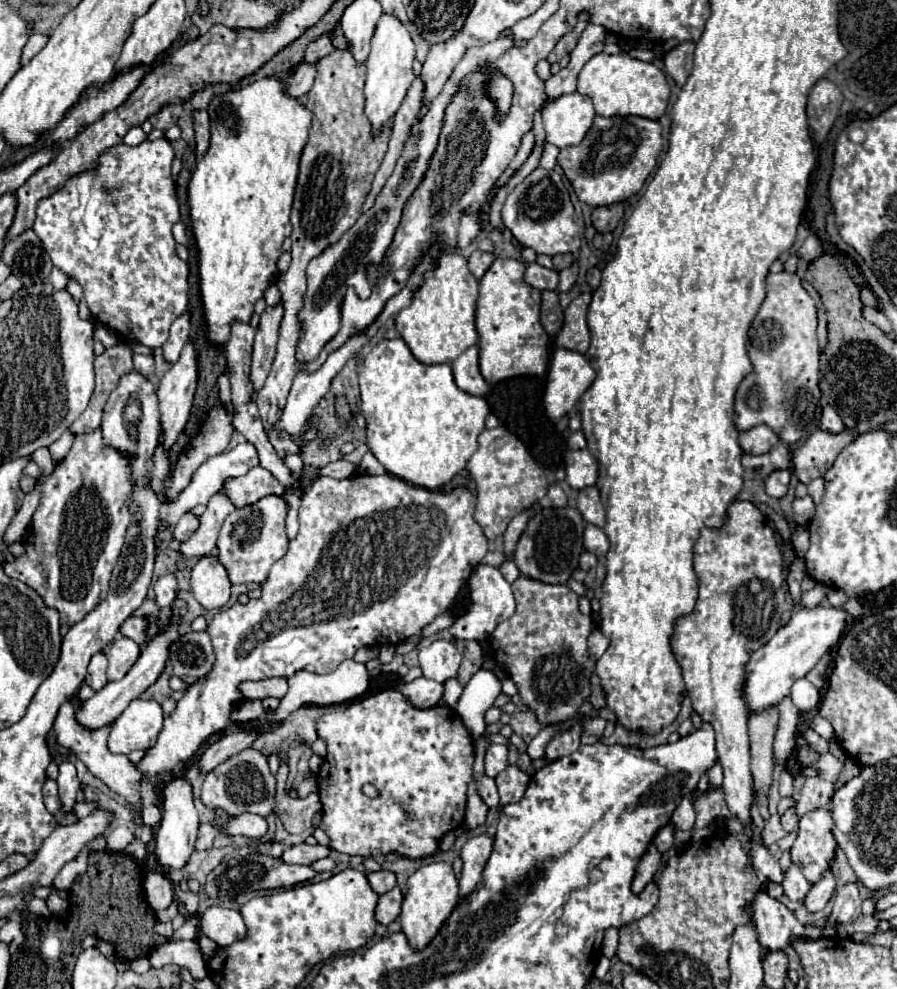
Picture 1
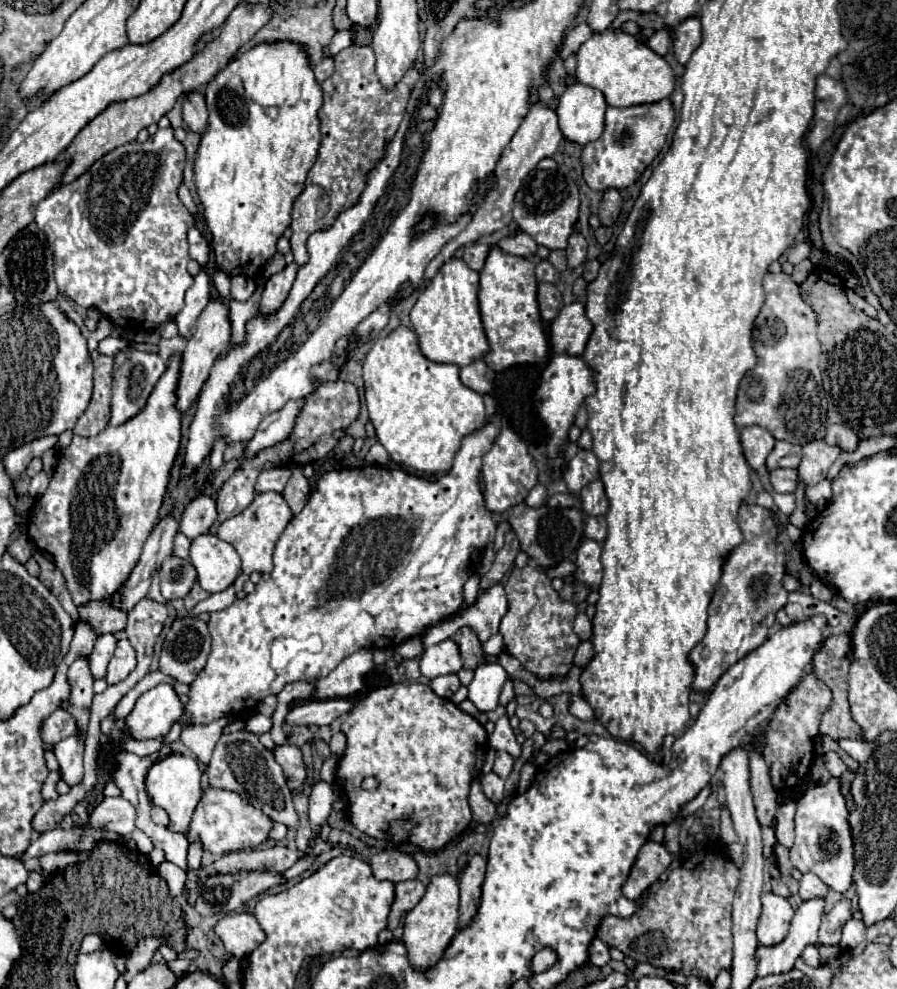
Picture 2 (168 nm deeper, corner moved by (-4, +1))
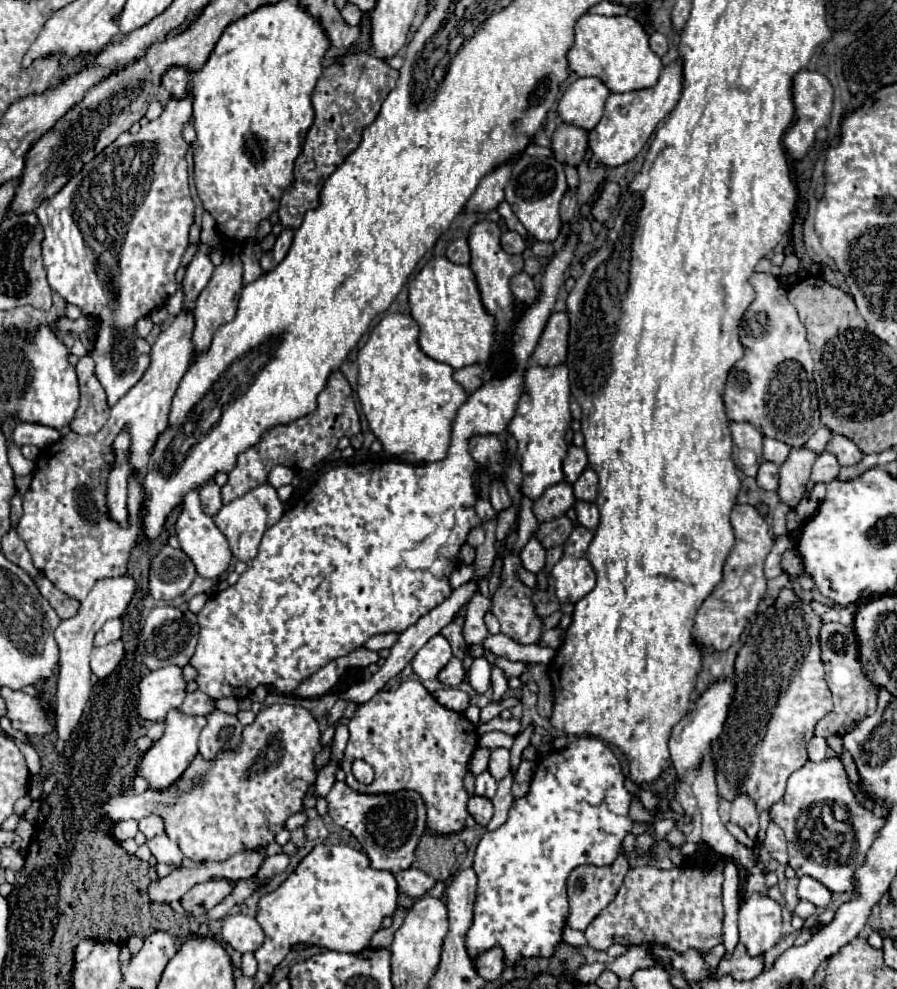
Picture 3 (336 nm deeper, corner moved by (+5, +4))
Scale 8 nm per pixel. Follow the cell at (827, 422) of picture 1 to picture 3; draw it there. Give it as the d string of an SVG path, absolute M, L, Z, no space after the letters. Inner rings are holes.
M832 434L832 438L826 444L826 450L836 454L842 466L854 466L862 460L862 452L858 450L858 446L854 446L854 442L850 442L850 438L842 434Z

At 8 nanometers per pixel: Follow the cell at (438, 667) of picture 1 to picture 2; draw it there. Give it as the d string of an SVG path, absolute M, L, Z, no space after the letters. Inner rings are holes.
M445 639L437 645L431 645L425 649L425 659L421 657L421 673L427 679L435 679L439 675L447 673L457 673L463 667L459 647L451 641Z

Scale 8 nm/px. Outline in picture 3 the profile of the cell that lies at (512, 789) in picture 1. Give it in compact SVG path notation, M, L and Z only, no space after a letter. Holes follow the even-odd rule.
M492 666L492 690L494 690L494 702L500 702L504 698L504 692L508 690L508 680L504 678L502 670Z

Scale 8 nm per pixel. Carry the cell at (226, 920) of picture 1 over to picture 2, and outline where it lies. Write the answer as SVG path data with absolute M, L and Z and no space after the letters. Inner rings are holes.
M247 911L225 915L215 925L215 933L221 937L225 949L237 959L247 957L265 941L263 929L259 927L257 919Z

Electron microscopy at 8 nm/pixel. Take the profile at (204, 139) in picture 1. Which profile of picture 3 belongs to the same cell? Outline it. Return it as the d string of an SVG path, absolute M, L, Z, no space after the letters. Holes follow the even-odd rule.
M170 68L162 78L162 86L170 92L172 98L182 100L190 96L190 74L184 68Z

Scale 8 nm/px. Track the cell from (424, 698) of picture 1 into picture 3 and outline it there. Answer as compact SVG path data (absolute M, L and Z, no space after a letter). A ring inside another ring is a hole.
M452 658L446 668L438 674L438 680L446 686L458 686L464 678L464 668L462 668L462 662L458 658Z

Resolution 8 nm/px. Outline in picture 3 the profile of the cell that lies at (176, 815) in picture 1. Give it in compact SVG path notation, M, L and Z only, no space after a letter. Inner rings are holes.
M170 710L170 714L166 716L166 732L164 732L164 736L158 742L154 742L154 746L144 754L144 758L140 762L140 768L138 768L138 774L142 778L146 778L150 790L162 792L162 790L170 788L186 772L186 768L190 766L190 762L198 754L196 742L198 742L200 730L204 726L206 726L204 716L186 716L180 710Z

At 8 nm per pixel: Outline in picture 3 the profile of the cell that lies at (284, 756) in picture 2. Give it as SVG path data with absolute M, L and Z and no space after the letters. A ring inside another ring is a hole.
M270 706L264 708L250 726L244 726L244 740L238 752L224 752L216 758L216 762L206 762L202 758L194 758L188 766L186 774L170 786L170 790L154 792L146 790L144 794L122 794L112 796L102 806L102 816L112 822L122 820L142 820L148 814L158 814L164 820L166 834L174 840L182 854L192 862L204 860L226 860L230 854L238 850L256 850L258 846L266 846L266 842L274 842L274 836L284 828L284 822L290 814L302 810L302 798L308 792L308 786L316 780L314 756L322 750L320 746L320 730L314 716L300 706Z

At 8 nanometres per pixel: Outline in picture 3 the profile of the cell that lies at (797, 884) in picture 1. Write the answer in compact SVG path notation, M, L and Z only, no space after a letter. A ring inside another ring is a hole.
M802 876L800 878L800 884L798 884L798 896L802 900L812 902L818 908L824 908L830 902L832 892L824 884L820 884L818 880L814 880L810 876Z

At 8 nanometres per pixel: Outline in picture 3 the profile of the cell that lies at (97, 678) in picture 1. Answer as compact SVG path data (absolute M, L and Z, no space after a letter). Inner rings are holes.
M108 620L96 634L94 646L106 646L112 640L118 640L122 634L122 622L120 620Z

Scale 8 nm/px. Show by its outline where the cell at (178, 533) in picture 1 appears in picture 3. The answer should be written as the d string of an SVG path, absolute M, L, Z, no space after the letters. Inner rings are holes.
M214 482L202 486L202 488L200 488L200 500L202 500L202 510L204 510L204 514L214 516L214 514L222 508L220 486L216 486Z

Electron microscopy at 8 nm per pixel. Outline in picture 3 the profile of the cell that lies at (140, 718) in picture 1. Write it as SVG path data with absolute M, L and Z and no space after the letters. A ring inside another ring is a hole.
M166 666L146 674L140 680L138 694L138 716L144 720L164 720L166 714L182 706L186 696L186 682L182 678L182 668Z

